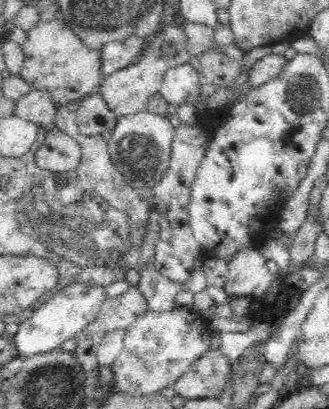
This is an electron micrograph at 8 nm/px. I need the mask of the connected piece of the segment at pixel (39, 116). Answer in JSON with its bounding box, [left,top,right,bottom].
[16,89,58,126]

